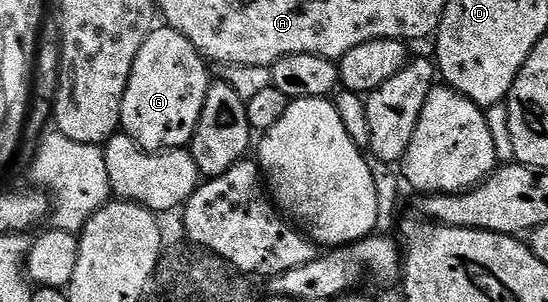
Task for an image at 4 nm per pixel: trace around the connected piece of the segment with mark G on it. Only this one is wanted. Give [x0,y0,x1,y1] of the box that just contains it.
[121,27,212,151]

